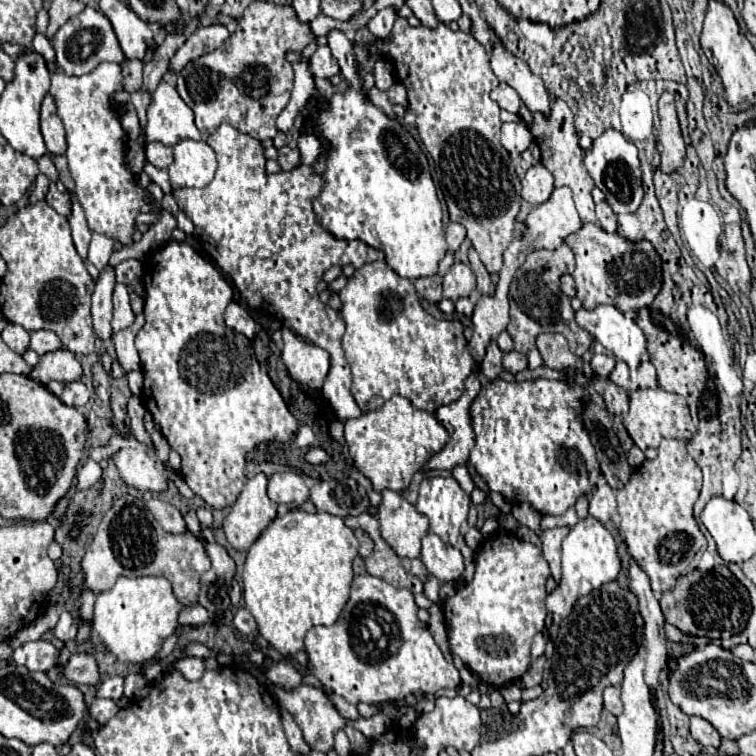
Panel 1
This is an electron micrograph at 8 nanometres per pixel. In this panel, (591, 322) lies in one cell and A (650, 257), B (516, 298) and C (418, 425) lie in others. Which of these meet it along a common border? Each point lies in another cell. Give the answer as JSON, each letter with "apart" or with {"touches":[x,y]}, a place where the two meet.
{"A":{"touches":[611,305]},"B":{"touches":[582,327]},"C":"apart"}

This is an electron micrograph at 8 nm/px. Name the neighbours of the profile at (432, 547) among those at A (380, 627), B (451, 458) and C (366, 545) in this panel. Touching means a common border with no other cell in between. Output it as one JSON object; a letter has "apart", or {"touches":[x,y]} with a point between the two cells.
{"A":"apart","B":"apart","C":"apart"}

